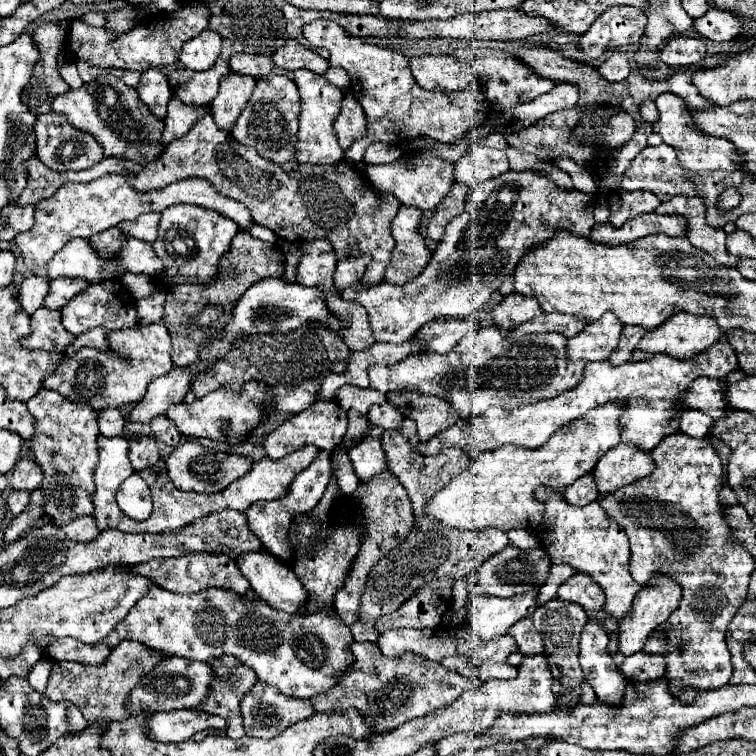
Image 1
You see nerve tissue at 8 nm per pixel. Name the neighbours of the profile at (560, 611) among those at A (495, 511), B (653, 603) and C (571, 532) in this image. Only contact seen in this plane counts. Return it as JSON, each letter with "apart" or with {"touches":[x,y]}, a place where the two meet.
{"A":"apart","B":"apart","C":"apart"}

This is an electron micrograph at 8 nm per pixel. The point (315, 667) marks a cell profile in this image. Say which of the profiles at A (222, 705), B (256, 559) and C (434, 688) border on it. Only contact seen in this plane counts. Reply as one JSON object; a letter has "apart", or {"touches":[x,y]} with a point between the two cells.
{"A":{"touches":[239,661]},"B":{"touches":[275,608]},"C":{"touches":[343,674]}}

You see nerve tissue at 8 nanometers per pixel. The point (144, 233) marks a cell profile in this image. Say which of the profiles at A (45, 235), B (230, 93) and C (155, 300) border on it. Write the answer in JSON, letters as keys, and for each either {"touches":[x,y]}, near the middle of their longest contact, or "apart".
{"A":{"touches":[137,216]},"B":"apart","C":"apart"}

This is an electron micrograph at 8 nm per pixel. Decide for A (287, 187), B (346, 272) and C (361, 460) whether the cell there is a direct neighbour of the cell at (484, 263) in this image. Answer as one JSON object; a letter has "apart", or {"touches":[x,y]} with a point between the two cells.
{"A":{"touches":[371,284]},"B":{"touches":[348,286]},"C":"apart"}

